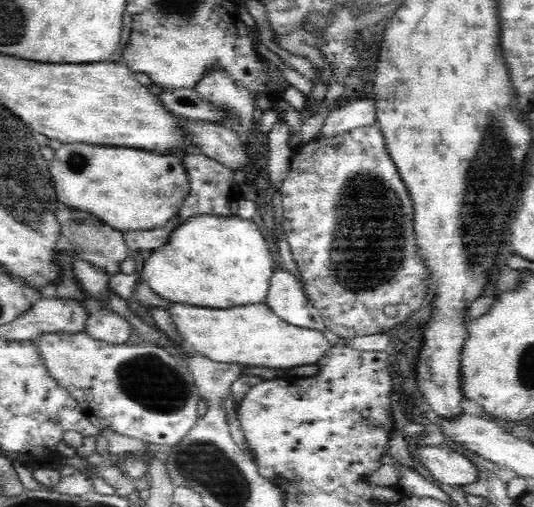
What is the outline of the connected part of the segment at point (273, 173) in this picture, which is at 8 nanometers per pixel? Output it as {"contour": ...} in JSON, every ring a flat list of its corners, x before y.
{"contour":[[278,119,268,135,269,158,266,165,269,180,276,189,281,188,284,177,289,173,291,158,296,152,288,144,289,137,289,124]]}

